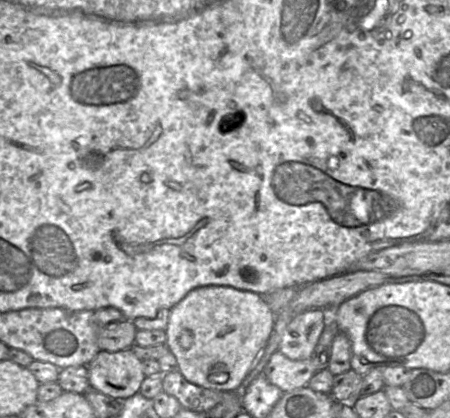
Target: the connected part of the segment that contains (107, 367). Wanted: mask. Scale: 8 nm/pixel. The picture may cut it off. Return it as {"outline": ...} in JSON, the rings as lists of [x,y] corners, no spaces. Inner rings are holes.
{"outline":[[[131,348],[102,351],[87,365],[92,389],[113,398],[126,399],[136,394],[146,375]]]}

